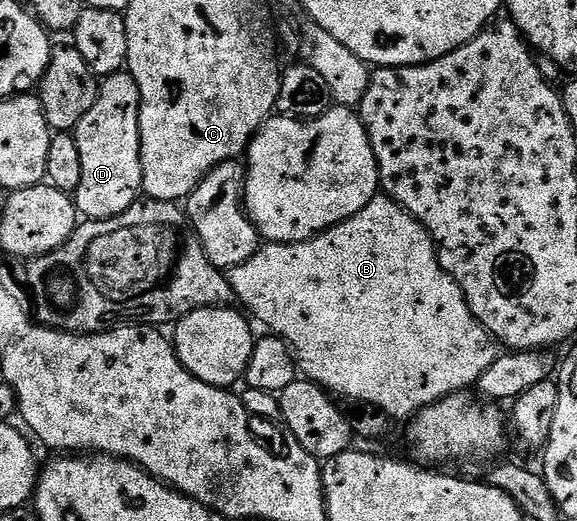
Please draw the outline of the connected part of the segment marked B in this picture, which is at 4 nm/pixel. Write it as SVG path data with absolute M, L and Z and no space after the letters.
M385 194L374 196L372 202L368 202L368 206L364 206L364 210L360 210L360 214L332 226L326 232L312 237L311 240L296 242L295 244L263 243L258 252L252 254L252 258L248 258L248 262L229 269L228 275L230 277L230 289L234 291L235 301L255 321L258 319L266 327L266 330L290 345L296 353L296 360L301 371L309 379L320 385L321 388L329 390L335 397L346 396L342 398L350 402L359 400L365 404L382 408L398 422L417 416L419 410L436 403L444 396L450 396L454 392L470 390L470 388L473 389L479 378L484 374L484 370L488 370L488 366L492 366L494 357L499 355L500 352L499 345L494 337L472 314L460 286L440 266L438 250L434 247L434 239L430 237L428 230L416 217L405 212L391 196Z

